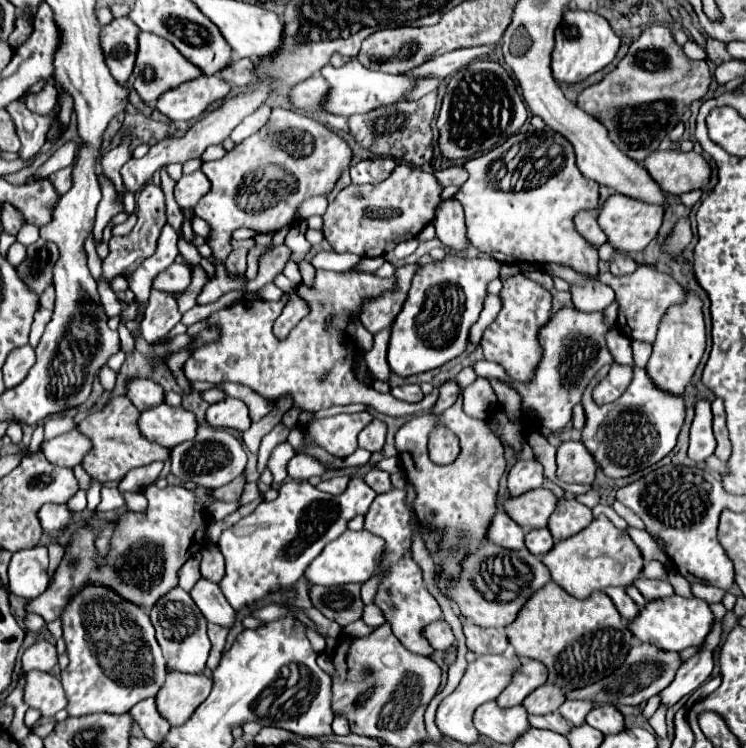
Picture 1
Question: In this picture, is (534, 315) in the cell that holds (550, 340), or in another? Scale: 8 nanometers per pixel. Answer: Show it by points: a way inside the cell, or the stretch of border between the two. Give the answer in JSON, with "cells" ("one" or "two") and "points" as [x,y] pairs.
{"cells":"two","points":[[539,366],[543,354],[543,347],[540,346],[539,341],[539,331],[540,328],[544,327],[544,324],[548,323],[552,314]]}

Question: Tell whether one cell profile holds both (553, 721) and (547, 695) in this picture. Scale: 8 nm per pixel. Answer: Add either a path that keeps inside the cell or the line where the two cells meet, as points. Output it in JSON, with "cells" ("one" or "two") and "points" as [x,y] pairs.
{"cells":"two","points":[[528,714],[546,715],[547,713],[558,711]]}

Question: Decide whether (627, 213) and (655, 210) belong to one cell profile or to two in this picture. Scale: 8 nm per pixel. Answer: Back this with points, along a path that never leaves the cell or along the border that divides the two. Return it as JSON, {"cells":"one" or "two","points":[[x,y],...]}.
{"cells":"one","points":[[634,220]]}

